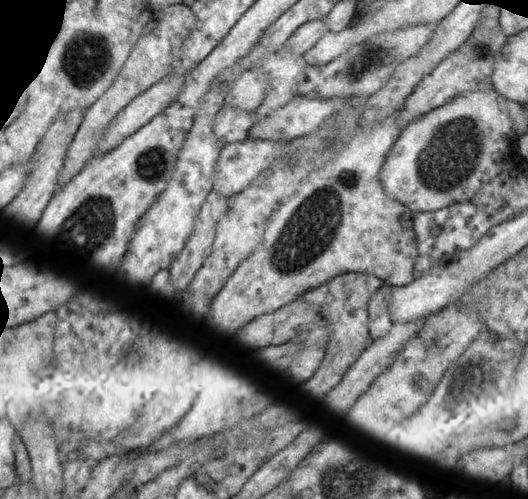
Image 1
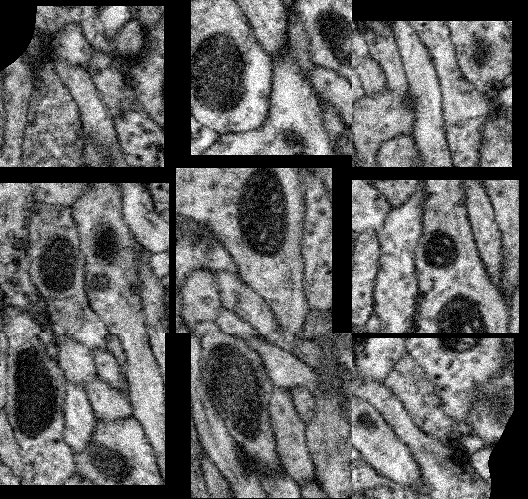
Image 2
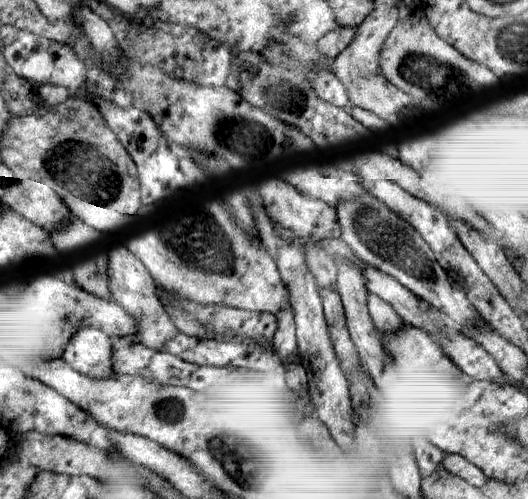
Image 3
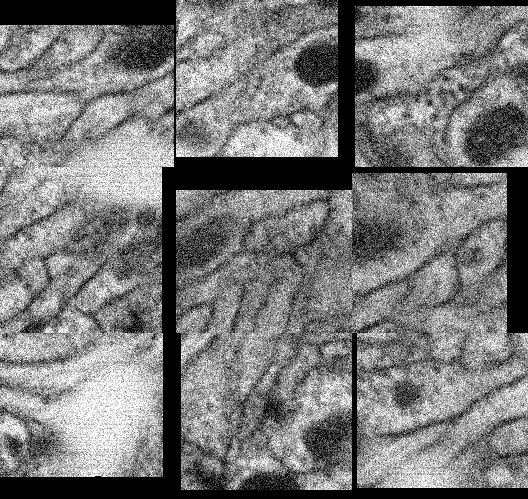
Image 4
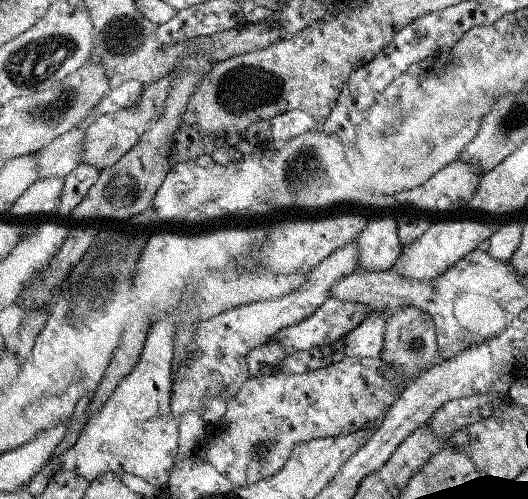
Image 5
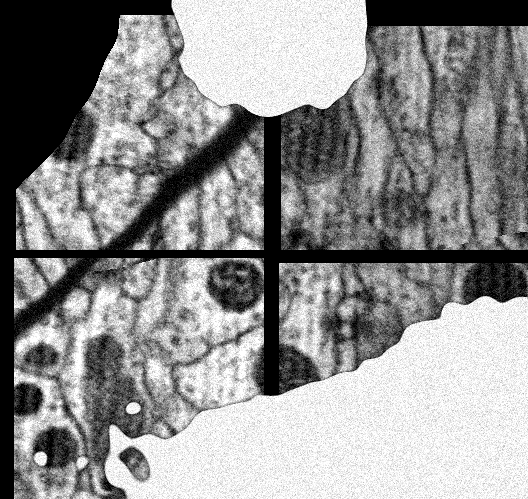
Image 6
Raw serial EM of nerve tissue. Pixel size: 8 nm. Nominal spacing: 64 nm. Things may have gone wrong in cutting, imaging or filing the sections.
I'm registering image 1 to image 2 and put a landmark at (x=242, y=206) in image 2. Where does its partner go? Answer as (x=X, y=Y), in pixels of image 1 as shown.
(x=327, y=238)

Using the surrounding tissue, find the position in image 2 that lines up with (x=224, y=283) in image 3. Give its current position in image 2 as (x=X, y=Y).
(x=286, y=246)

